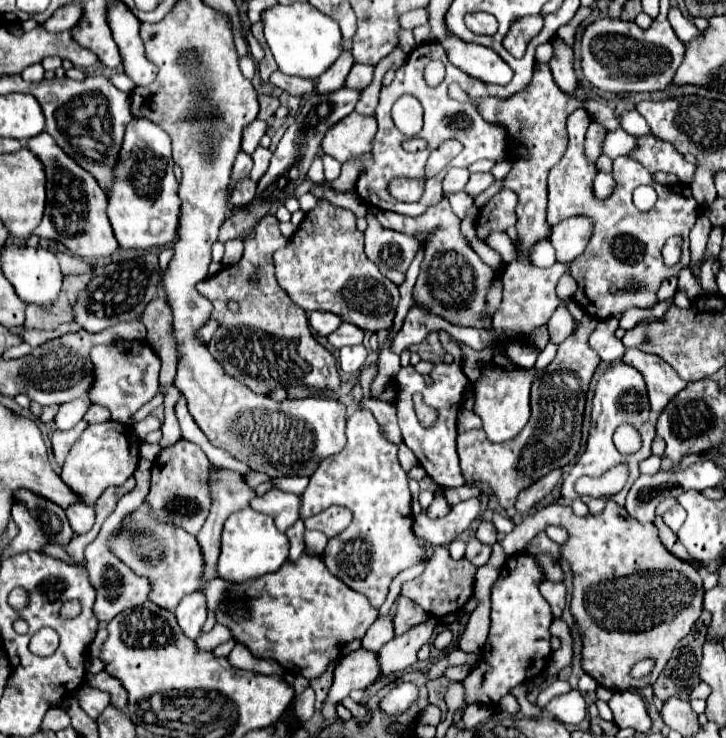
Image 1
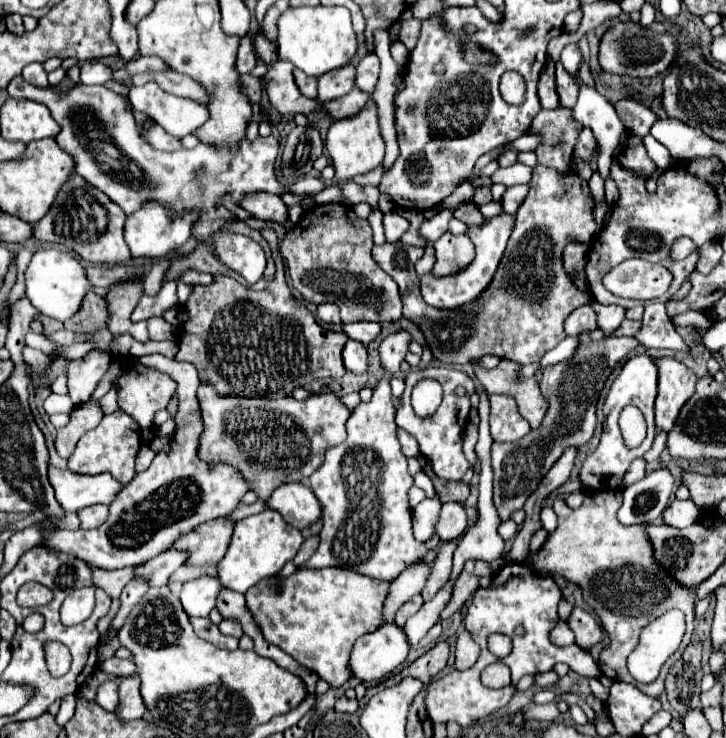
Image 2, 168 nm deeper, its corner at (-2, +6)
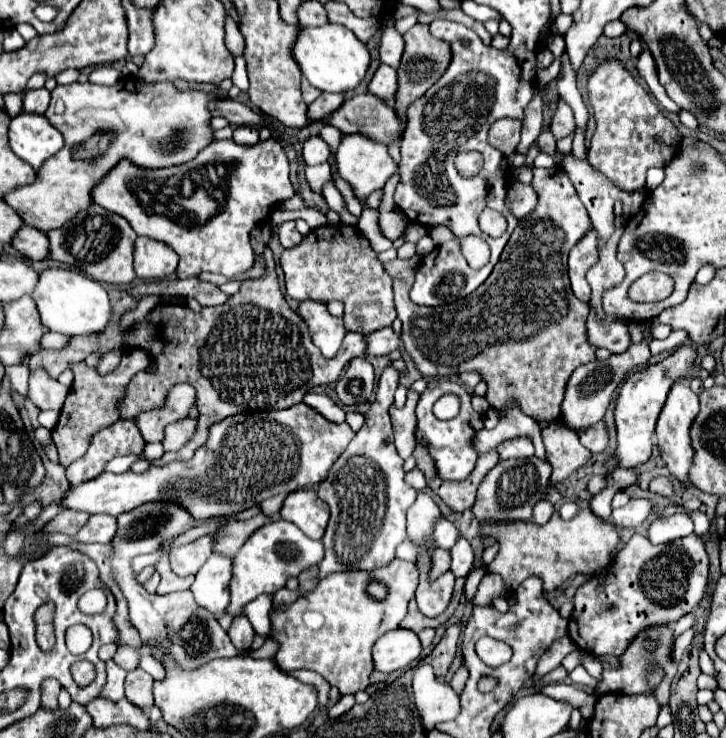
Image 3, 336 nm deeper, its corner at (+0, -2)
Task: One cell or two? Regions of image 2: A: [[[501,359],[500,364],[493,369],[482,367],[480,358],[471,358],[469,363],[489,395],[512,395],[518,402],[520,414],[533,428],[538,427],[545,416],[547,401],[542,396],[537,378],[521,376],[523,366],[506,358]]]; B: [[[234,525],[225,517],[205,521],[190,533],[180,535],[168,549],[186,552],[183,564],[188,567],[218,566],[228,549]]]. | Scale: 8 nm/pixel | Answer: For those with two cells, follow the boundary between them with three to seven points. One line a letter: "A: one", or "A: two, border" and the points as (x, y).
A: one
B: one

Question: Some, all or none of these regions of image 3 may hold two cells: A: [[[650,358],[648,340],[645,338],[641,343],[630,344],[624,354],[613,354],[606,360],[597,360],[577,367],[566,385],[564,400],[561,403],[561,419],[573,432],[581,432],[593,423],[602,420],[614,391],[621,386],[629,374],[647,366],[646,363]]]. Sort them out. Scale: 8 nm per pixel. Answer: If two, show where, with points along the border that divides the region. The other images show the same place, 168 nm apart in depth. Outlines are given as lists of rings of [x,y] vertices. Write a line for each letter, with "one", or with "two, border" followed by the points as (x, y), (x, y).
A: one

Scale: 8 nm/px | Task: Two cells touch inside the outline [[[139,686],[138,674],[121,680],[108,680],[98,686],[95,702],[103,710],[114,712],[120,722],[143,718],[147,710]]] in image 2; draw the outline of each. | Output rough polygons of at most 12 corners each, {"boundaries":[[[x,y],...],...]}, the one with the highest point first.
{"boundaries":[[[139,677],[119,682],[114,714],[120,722],[145,717]],[[118,680],[98,686],[95,702],[114,712],[119,700]]]}

